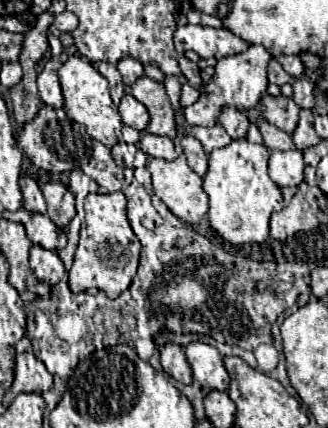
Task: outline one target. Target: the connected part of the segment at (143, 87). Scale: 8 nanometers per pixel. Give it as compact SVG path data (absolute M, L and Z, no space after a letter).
M144 75L138 81L134 81L134 85L130 89L132 89L132 95L140 103L144 103L150 113L150 123L148 123L146 131L174 139L176 137L174 109L170 105L170 99L166 95L164 85Z

